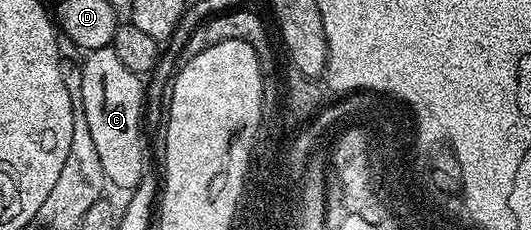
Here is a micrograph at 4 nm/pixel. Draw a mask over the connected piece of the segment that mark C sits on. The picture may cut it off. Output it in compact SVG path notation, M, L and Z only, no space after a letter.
M112 45L88 50L88 52L84 54L84 57L85 61L82 60L80 62L81 74L83 75L83 111L87 111L87 127L91 127L91 139L95 142L95 152L99 155L99 163L103 163L103 175L105 176L106 182L108 182L112 188L127 187L134 190L138 183L147 177L147 171L145 171L145 141L141 138L141 125L143 126L143 118L146 116L146 86L141 86L142 78L138 73L129 70L126 65L121 62L119 55L115 55Z

